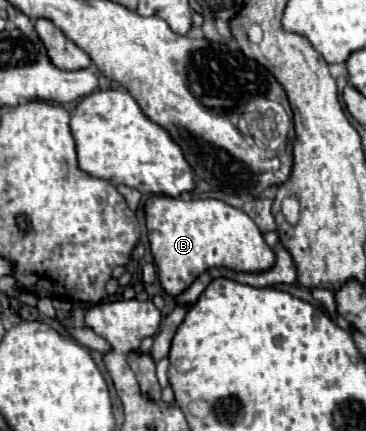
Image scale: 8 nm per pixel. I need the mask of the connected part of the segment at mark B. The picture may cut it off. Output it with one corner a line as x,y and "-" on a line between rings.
153,195
144,203
145,225
147,225
147,237
149,247
156,267
158,280
165,293
171,297
177,297
181,291
185,291
201,273
205,273
211,267
227,267
233,271
243,273
261,273
273,267
275,253
265,243
261,231
245,215
241,209
235,209
223,201
217,199
173,199
165,195

